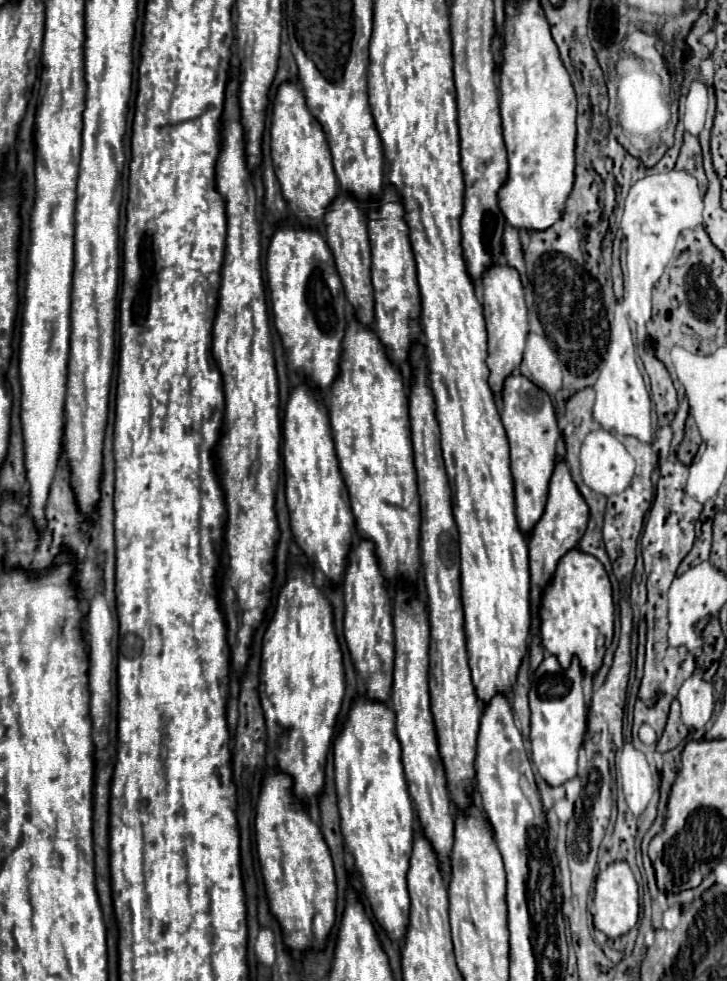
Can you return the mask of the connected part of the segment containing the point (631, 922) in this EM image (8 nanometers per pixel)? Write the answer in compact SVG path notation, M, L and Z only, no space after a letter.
M625 861L611 863L605 871L597 875L597 885L595 885L595 897L593 897L593 923L595 929L603 931L607 937L615 939L625 935L637 925L639 919L639 885L633 877L633 871Z

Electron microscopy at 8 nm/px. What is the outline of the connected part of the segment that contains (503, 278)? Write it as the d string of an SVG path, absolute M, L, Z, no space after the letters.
M491 265L487 273L481 277L481 301L485 309L485 321L487 321L487 367L491 371L489 375L489 385L495 393L495 397L501 397L503 389L503 379L517 371L521 359L523 359L523 349L529 333L529 323L527 323L527 307L525 307L525 295L523 295L523 285L519 279L519 271L511 265Z

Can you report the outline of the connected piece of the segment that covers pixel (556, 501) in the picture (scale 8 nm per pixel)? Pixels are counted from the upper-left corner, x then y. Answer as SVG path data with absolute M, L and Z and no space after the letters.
M557 459L555 461L555 469L553 469L553 475L551 475L551 481L549 481L549 497L547 497L547 505L545 505L545 511L541 515L541 519L537 521L537 525L533 527L531 535L529 535L529 565L531 565L531 613L533 613L533 633L535 633L535 639L533 639L533 645L531 645L531 653L529 653L529 659L531 659L531 669L535 671L537 665L541 663L543 659L543 651L541 651L541 639L539 639L539 619L537 619L537 609L539 609L539 599L541 599L541 593L545 589L545 585L549 583L549 579L553 577L555 573L555 567L559 563L559 559L573 547L577 547L581 535L585 533L585 527L587 527L587 521L589 521L589 509L587 509L587 503L583 501L583 495L579 493L575 481L571 479L571 471L567 469L567 463Z

